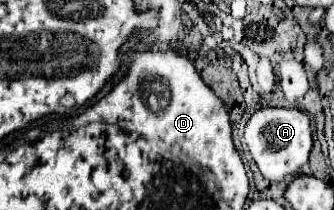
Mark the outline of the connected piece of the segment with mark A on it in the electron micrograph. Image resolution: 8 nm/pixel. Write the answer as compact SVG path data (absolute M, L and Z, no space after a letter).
M261 108L245 126L245 142L259 172L269 182L281 182L285 176L299 174L309 160L313 148L309 116L297 108Z

